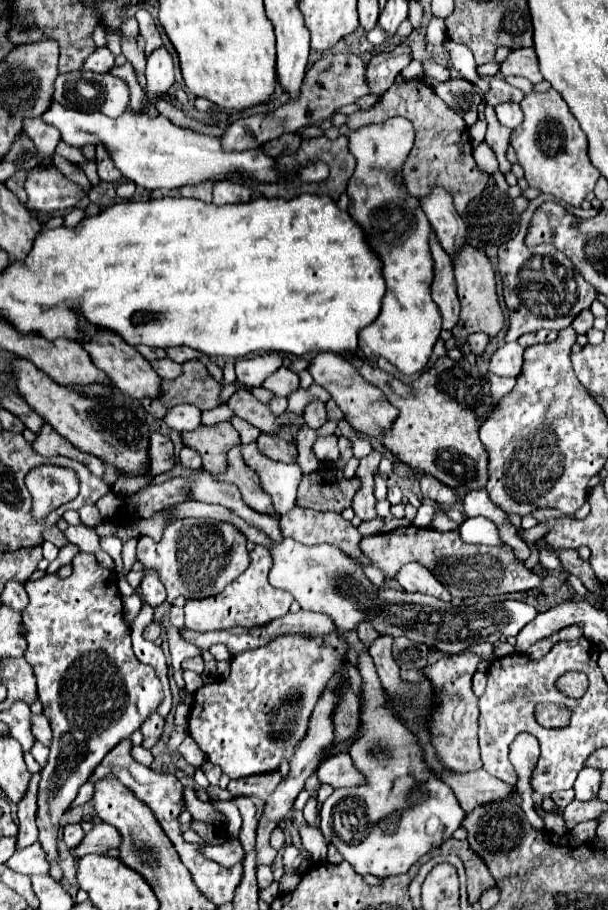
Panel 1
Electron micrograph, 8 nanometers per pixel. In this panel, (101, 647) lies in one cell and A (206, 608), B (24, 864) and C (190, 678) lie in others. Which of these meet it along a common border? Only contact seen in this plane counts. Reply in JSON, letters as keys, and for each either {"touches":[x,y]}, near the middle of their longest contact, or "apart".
{"A":"apart","B":{"touches":[46,856]},"C":"apart"}

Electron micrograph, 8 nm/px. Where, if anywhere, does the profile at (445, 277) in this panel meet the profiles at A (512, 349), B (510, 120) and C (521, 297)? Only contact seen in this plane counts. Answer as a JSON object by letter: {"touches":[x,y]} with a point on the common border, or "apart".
{"A":"apart","B":"apart","C":"apart"}

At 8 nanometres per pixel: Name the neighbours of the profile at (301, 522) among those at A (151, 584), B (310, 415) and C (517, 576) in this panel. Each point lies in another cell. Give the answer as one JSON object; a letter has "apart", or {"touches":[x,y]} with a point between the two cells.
{"A":"apart","B":"apart","C":{"touches":[363,551]}}

